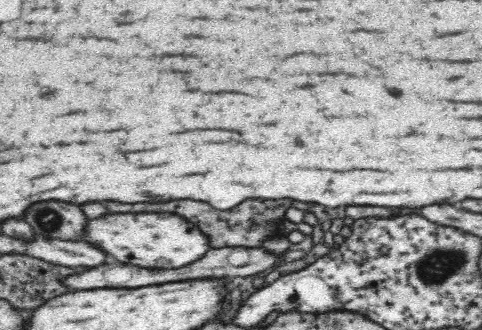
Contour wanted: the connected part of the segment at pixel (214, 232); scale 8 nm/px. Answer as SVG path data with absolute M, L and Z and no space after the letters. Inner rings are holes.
M249 198L235 206L233 210L213 210L207 202L195 202L195 200L173 200L173 202L163 202L163 204L121 204L121 202L105 202L107 210L111 214L115 212L173 212L195 224L207 238L213 248L225 248L225 246L247 246L255 248L261 246L269 236L273 236L271 226L279 222L285 214L285 210L291 206L291 200L279 198L279 200L259 200L259 198Z

